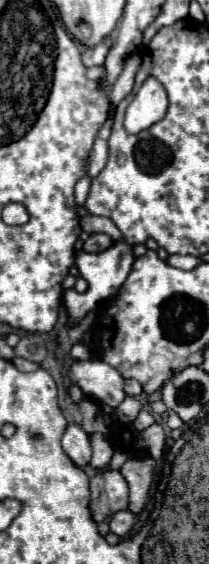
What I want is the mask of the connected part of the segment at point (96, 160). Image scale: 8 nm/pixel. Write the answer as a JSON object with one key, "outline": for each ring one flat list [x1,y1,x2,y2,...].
{"outline":[[113,113,107,117,105,125,101,127,101,131,99,131,99,135,97,135,97,139,95,139,93,151,89,153,89,159,87,159,87,173,89,173,91,179,97,177,97,175,103,171,105,163,107,163,107,155,109,155,107,141,109,141,109,131,111,131,111,123,113,123,111,119,113,119]]}

